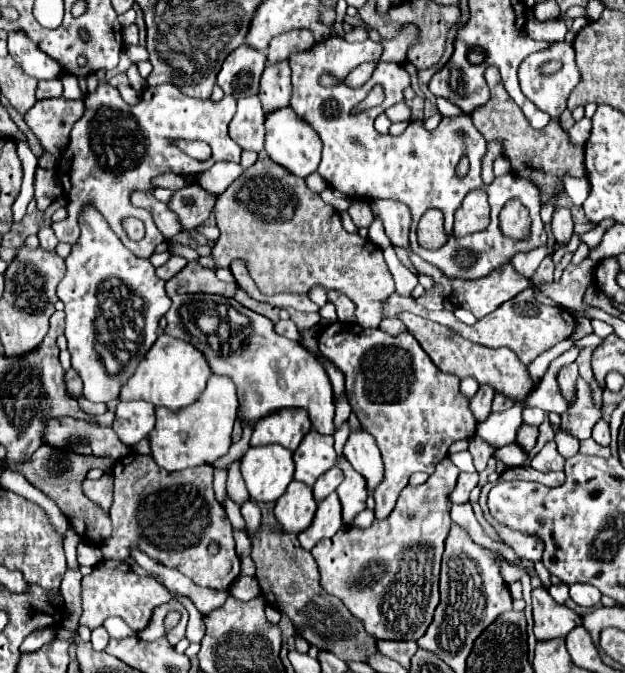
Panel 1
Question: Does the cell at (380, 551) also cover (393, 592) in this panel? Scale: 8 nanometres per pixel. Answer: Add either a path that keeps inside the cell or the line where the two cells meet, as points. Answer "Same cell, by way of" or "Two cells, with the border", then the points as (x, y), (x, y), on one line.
Same cell, by way of (390, 571)

